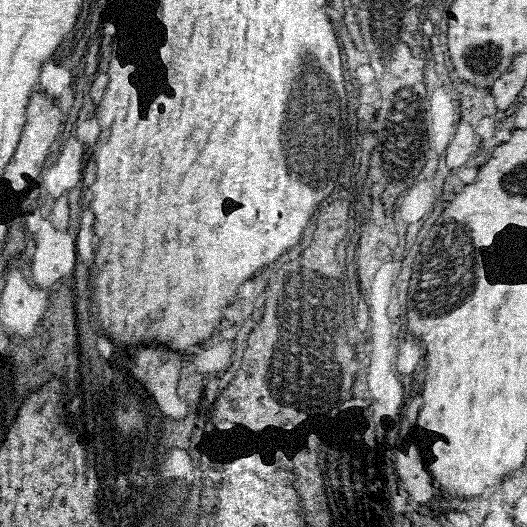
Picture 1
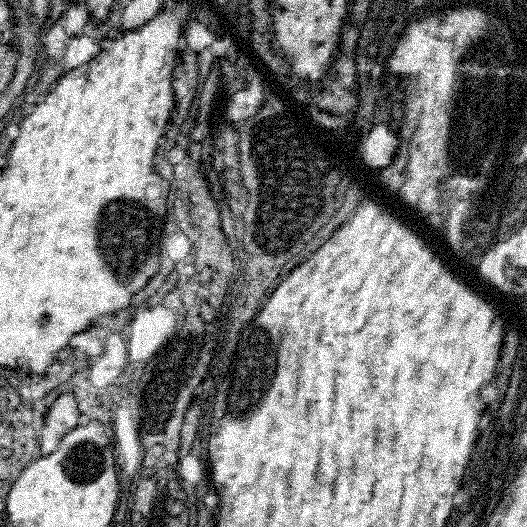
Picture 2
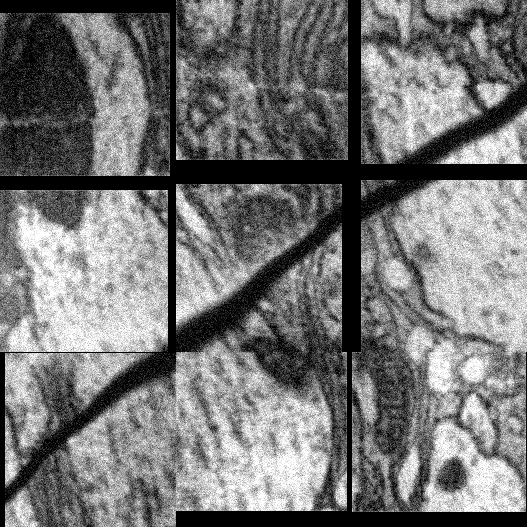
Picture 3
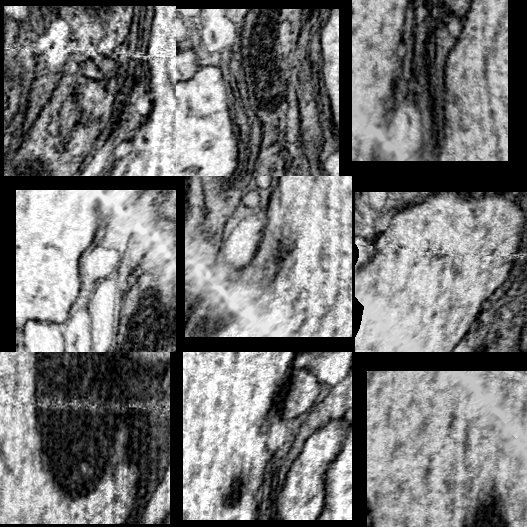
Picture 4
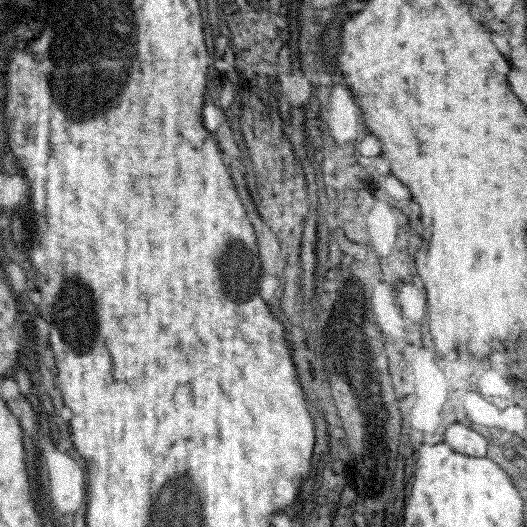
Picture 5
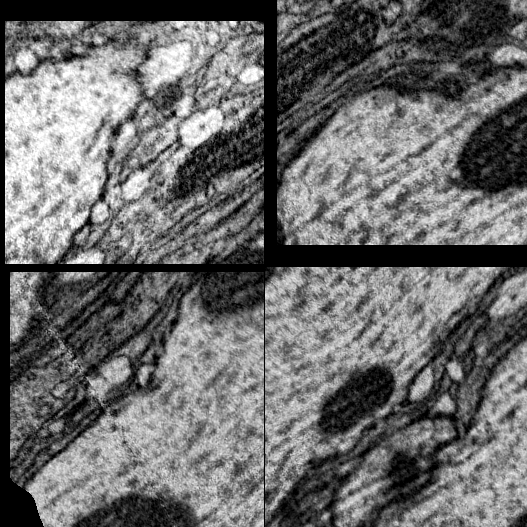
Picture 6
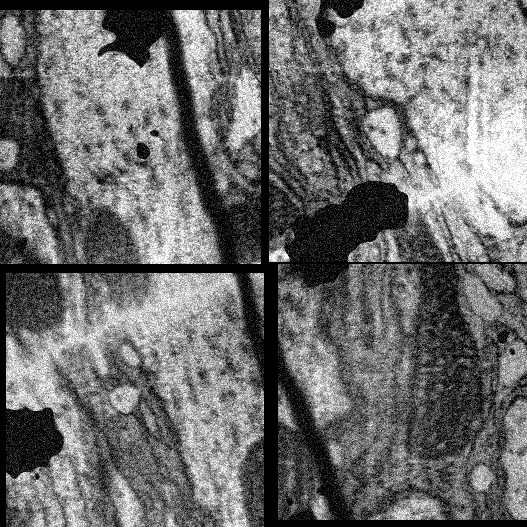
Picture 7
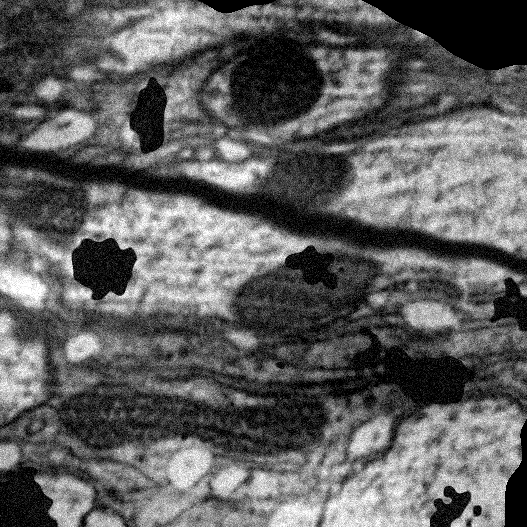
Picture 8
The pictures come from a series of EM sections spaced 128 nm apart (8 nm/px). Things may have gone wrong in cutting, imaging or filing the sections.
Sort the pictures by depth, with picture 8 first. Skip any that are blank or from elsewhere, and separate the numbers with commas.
8, 7, 6, 5, 4, 3, 2, 1

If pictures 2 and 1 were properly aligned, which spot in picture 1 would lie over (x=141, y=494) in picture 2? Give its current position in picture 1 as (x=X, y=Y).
(x=415, y=21)

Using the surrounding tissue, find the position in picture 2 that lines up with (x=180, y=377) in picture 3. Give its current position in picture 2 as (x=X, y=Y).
(x=336, y=382)

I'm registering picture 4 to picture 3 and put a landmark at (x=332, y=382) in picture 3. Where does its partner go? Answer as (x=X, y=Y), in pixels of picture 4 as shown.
(x=317, y=16)

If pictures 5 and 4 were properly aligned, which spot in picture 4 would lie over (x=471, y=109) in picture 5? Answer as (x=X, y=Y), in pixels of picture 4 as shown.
(x=395, y=290)

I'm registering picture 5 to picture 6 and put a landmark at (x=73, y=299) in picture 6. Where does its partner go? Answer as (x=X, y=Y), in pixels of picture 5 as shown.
(x=321, y=109)

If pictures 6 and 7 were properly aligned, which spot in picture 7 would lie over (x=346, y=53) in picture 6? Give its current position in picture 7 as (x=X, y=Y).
(x=429, y=427)

